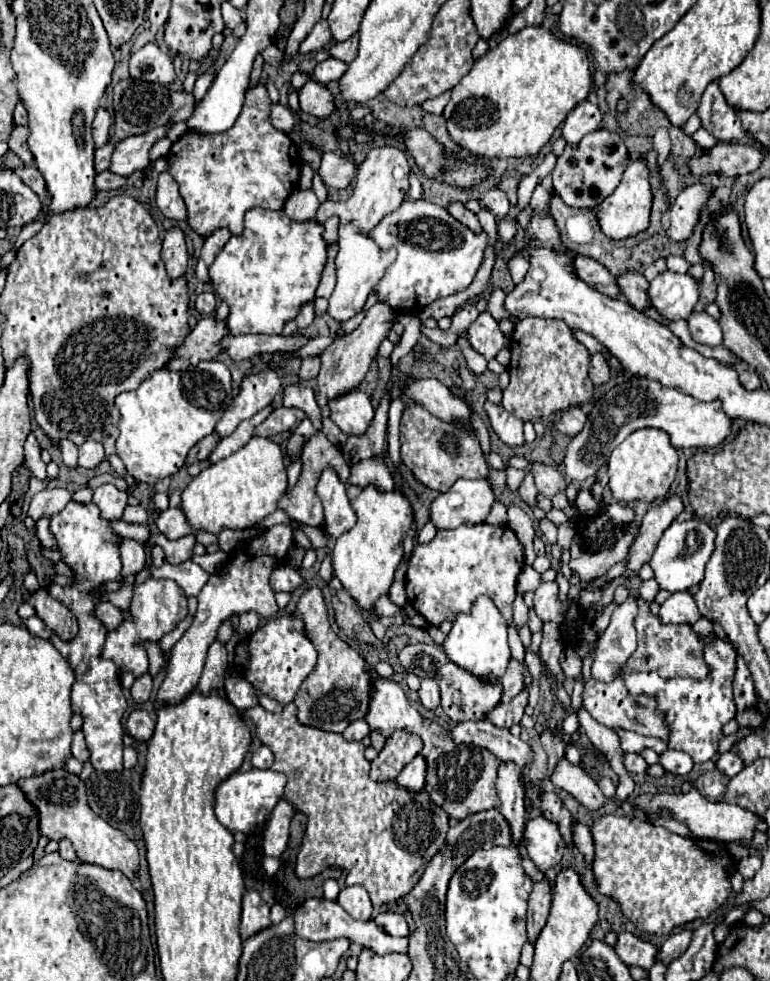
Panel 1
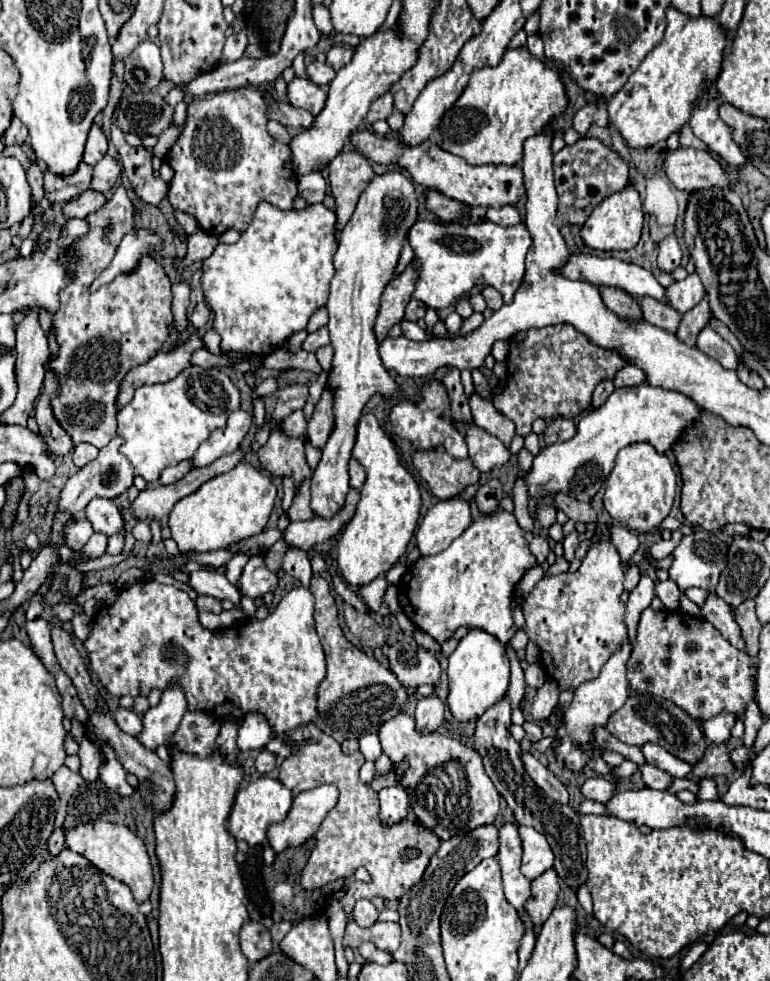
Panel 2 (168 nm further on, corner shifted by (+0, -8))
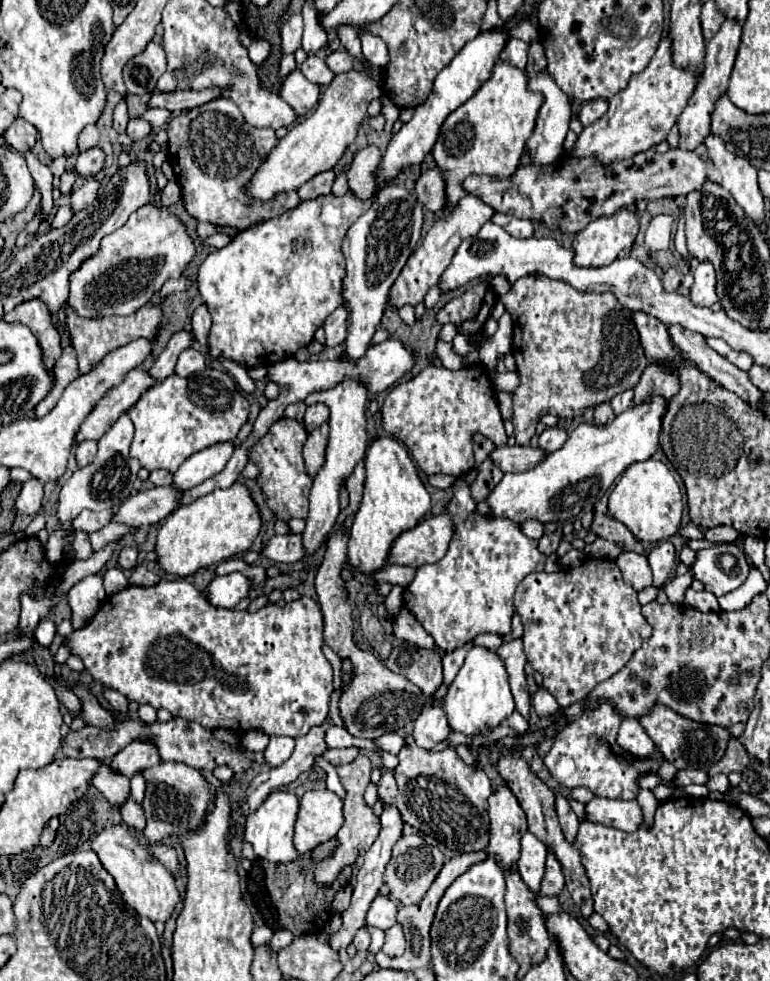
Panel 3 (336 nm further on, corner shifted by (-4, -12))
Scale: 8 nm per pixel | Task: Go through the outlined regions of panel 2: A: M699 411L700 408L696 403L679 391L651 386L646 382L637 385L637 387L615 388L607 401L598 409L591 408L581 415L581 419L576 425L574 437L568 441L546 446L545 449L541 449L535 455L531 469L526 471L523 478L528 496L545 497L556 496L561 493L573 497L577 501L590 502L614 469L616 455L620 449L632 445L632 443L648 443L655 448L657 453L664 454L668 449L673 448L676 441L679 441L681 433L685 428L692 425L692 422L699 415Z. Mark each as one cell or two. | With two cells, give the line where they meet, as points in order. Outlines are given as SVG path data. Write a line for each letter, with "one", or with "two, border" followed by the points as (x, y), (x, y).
A: one

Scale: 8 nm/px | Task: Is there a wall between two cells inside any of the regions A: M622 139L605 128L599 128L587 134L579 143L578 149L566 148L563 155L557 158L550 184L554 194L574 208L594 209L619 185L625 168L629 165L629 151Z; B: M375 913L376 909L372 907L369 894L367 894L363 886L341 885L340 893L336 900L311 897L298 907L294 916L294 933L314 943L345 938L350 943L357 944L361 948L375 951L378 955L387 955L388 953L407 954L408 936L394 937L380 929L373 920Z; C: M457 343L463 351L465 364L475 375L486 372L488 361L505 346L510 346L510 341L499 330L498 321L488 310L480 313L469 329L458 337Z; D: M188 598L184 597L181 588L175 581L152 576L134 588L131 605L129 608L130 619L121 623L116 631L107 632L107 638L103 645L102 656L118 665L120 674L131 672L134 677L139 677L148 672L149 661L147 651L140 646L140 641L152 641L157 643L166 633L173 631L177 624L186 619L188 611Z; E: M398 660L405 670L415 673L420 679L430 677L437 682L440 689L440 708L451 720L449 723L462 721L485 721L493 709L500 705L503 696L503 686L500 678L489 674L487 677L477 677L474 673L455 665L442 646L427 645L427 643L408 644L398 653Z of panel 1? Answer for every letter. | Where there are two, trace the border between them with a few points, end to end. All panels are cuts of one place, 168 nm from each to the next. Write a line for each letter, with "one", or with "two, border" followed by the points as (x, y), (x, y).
A: one
B: two, border (336, 899), (355, 919), (362, 921), (372, 919)
C: two, border (466, 332), (465, 338), (468, 344), (487, 361)
D: one
E: one

